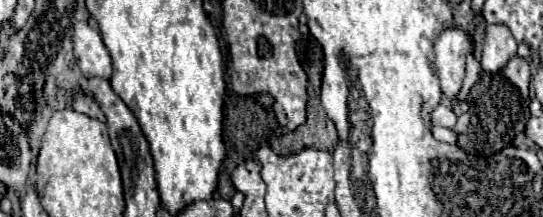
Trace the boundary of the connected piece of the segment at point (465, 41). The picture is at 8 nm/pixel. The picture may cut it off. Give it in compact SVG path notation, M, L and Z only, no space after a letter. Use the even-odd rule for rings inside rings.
M450 26L438 36L434 52L434 64L442 84L442 92L444 96L454 98L462 88L466 56L470 54L470 34L458 26Z

